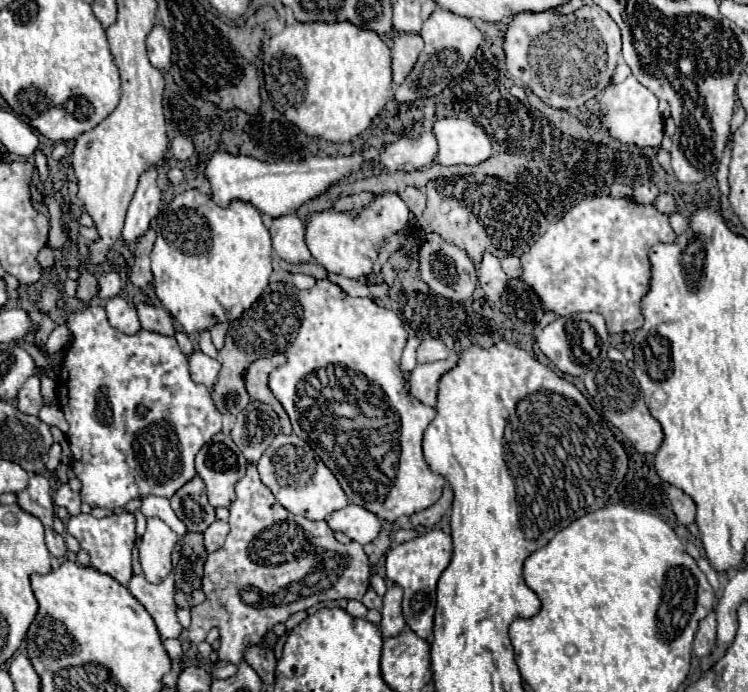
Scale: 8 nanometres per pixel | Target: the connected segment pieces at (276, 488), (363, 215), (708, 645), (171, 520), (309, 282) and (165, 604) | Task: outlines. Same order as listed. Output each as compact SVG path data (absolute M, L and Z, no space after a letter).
M279 433L257 461L257 471L261 481L271 489L273 497L293 515L301 515L313 521L327 519L335 509L341 509L349 503L335 475L297 435Z
M385 193L377 197L367 209L359 211L357 217L337 213L333 209L311 211L305 221L305 243L317 265L349 279L361 279L373 271L379 245L387 239L387 235L397 233L405 227L407 215L407 205L395 193Z
M711 611L703 621L699 621L699 629L695 633L693 651L699 659L711 655L715 647L715 635L717 635L717 621L715 621L715 611Z
M155 495L145 497L143 503L141 503L141 513L145 517L159 517L167 525L171 525L171 529L175 529L175 533L179 537L183 537L185 531L187 531L185 525L179 521L179 517L173 513L173 509L171 509L171 505L169 505L169 501L165 497L155 497Z
M287 273L284 281L290 286L294 286L298 289L310 289L315 285L315 279L313 277L300 274L300 273Z
M171 572L159 585L149 583L143 575L133 575L127 589L153 617L157 631L163 639L177 639L183 631L175 613L175 573Z

